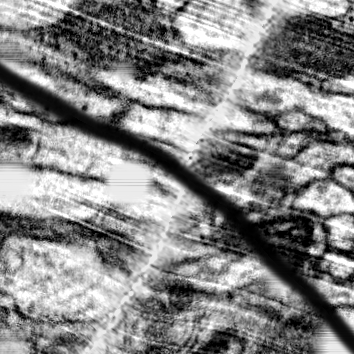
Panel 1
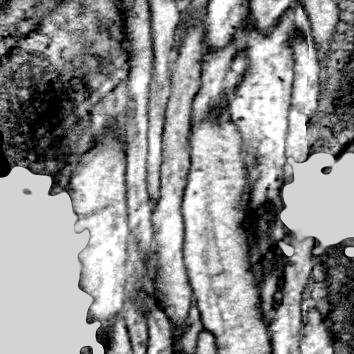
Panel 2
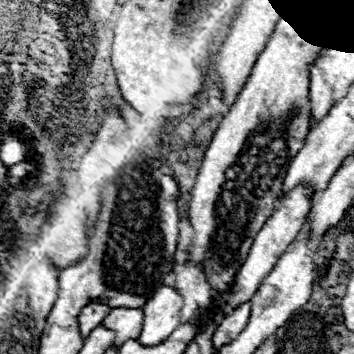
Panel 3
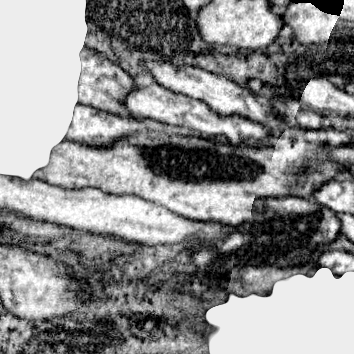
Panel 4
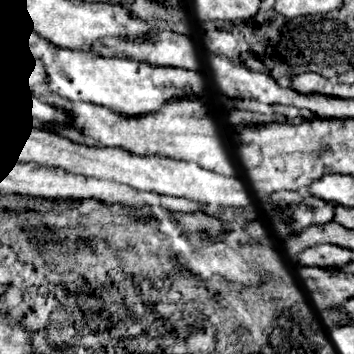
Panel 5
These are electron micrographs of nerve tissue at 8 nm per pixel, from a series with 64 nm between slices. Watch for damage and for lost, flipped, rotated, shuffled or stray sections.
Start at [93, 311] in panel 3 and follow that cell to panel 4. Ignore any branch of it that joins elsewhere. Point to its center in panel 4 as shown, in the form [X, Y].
[347, 265]

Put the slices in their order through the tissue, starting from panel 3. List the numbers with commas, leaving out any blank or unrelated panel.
3, 1, 4, 5, 2

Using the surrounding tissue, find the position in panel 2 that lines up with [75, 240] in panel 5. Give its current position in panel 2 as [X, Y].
[107, 63]

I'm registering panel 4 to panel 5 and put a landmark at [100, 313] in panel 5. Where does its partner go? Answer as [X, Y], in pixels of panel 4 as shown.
[73, 349]

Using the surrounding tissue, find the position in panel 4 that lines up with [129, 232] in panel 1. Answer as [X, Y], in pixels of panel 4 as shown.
[115, 242]

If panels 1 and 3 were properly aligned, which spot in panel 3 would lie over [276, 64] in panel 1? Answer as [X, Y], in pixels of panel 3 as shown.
[299, 318]

